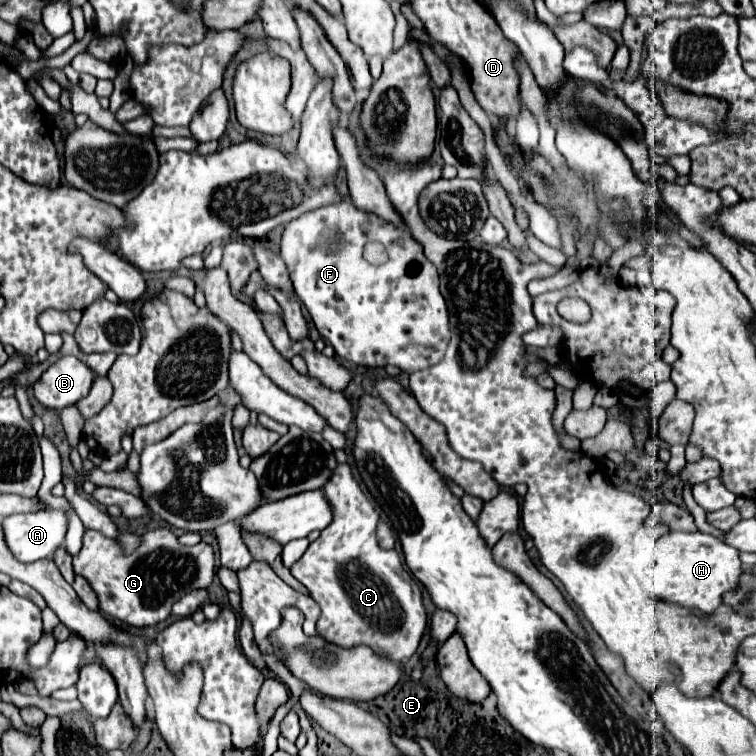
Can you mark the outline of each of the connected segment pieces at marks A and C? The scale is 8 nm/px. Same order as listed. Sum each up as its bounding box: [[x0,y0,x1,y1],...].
[[2,510,68,562],[290,463,426,662]]

